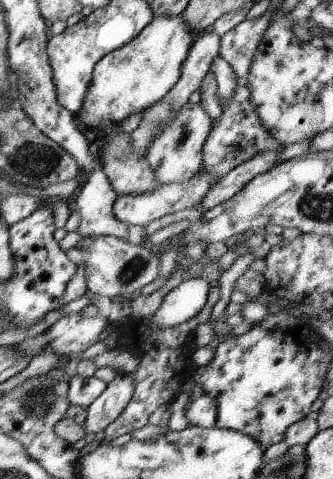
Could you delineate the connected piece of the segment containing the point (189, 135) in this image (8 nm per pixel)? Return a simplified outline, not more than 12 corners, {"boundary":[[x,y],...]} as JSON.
{"boundary":[[200,104],[182,106],[152,140],[157,184],[199,175],[212,126]]}

